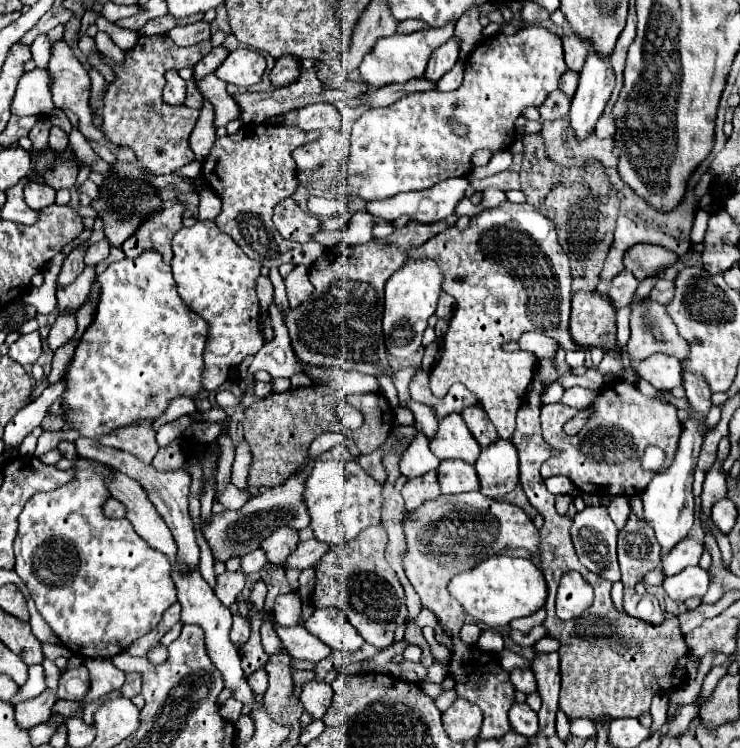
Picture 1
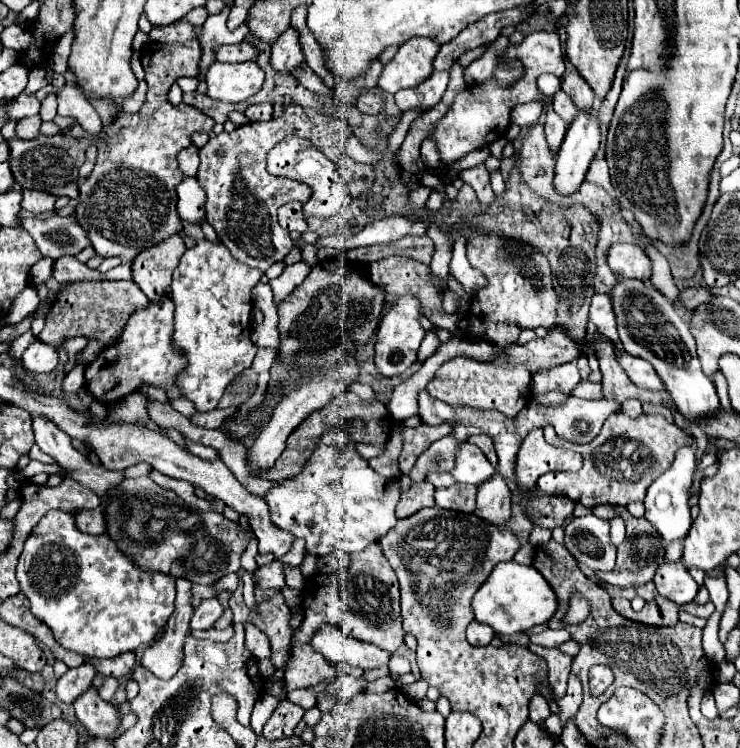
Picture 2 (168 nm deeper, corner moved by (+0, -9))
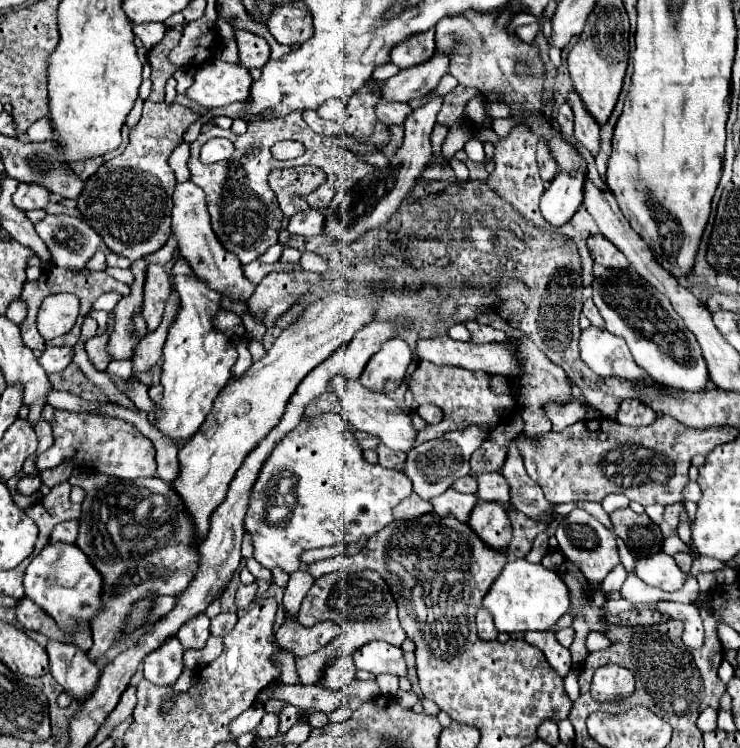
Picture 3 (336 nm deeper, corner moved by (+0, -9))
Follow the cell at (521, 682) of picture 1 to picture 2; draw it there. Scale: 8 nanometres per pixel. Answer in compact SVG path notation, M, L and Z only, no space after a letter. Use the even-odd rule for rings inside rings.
M535 695L535 697L531 699L529 711L531 711L531 713L529 713L529 719L531 719L533 723L537 723L537 725L543 725L543 723L545 723L545 719L551 715L547 699L545 699L545 697L541 697L541 695Z

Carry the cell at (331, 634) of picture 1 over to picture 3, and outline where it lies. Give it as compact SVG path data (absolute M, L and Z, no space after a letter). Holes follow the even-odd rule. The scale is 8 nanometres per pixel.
M371 641L363 647L359 647L353 653L353 661L355 661L357 669L369 671L373 675L393 673L393 675L401 677L407 671L403 651L395 645L385 643L385 641Z

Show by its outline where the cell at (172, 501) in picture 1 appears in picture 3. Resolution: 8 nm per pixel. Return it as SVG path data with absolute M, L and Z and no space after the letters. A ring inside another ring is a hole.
M177 635L163 641L153 653L143 659L145 679L157 685L173 685L183 671L183 645Z

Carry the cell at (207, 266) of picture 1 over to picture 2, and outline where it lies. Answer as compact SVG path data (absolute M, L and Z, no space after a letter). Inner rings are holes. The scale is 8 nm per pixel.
M207 239L187 249L173 273L171 297L175 313L171 345L187 359L175 385L185 399L193 401L197 411L215 409L223 389L253 363L257 347L245 333L251 329L251 289L261 277L263 271L239 263L223 243L211 243Z

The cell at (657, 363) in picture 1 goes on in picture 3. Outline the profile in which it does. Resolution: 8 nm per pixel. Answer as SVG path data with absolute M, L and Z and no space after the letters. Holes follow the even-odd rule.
M589 327L581 333L581 359L599 377L619 377L627 381L645 381L645 371L637 367L623 339L609 335L607 329Z

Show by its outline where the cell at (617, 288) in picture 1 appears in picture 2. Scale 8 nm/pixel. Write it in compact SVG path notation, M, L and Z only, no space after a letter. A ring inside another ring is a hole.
M607 293L593 295L591 309L589 309L589 321L597 327L597 331L601 335L605 335L607 339L611 339L617 349L624 350L619 337L617 337L615 313L613 313L613 307L611 307L611 297Z

